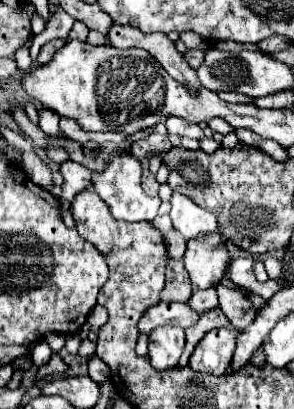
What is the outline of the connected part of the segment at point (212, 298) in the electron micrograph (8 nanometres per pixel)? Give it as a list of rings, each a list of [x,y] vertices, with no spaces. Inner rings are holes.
[[[210,288],[210,290],[196,290],[196,292],[190,296],[188,306],[190,306],[194,312],[198,312],[198,314],[216,308],[216,306],[218,306],[216,290],[214,290],[214,288]]]

